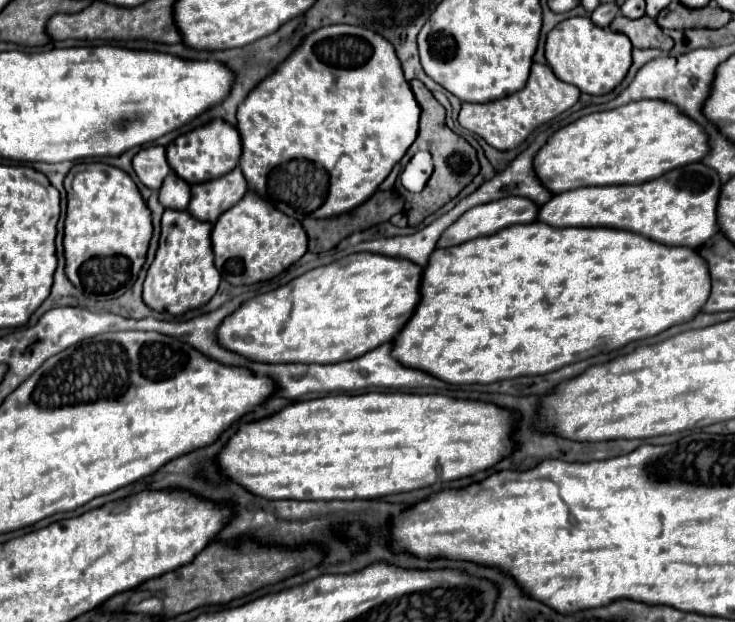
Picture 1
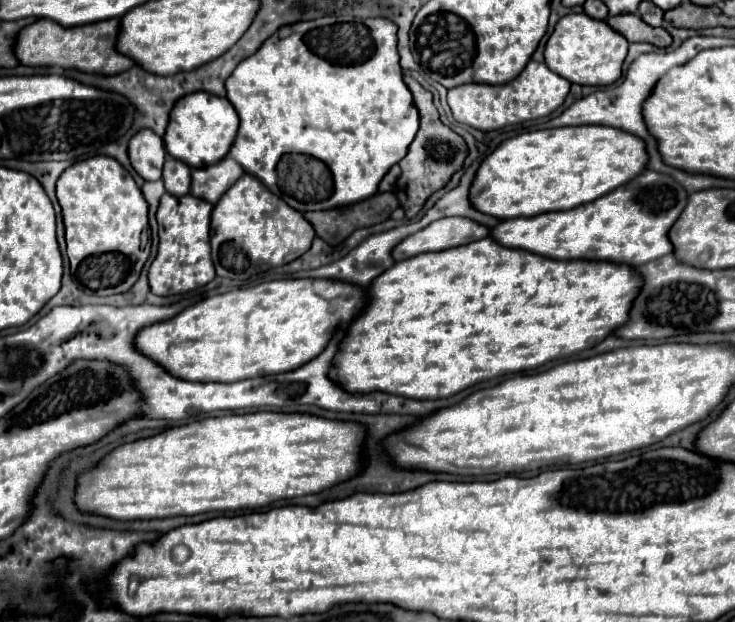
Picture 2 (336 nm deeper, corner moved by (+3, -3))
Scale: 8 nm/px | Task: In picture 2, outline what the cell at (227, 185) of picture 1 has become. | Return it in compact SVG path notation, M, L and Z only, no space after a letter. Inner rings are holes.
M226 156L220 162L206 166L206 168L196 168L192 170L192 188L190 194L196 198L208 200L210 204L216 204L220 196L244 174L242 166L232 158Z

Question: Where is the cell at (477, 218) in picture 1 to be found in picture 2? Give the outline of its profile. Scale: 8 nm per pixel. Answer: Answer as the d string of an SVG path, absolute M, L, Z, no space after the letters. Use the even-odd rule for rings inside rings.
M442 218L442 220L428 224L420 232L404 238L392 250L392 258L400 262L406 258L424 254L424 252L440 252L440 250L456 248L462 244L480 240L488 236L488 232L490 232L488 228L476 222L468 222L466 218Z

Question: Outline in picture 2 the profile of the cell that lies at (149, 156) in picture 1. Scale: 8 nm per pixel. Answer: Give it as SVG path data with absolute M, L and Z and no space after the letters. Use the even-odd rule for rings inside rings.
M140 130L130 138L128 156L130 156L132 168L144 180L162 178L162 166L166 162L164 140L158 134L154 134L152 130Z

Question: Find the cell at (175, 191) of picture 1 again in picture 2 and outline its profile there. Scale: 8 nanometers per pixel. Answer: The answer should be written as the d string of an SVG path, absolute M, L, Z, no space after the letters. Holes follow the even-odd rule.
M166 158L164 162L164 186L174 196L184 196L190 192L190 168L174 158Z

